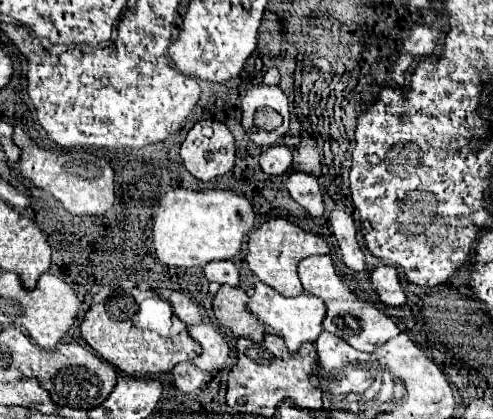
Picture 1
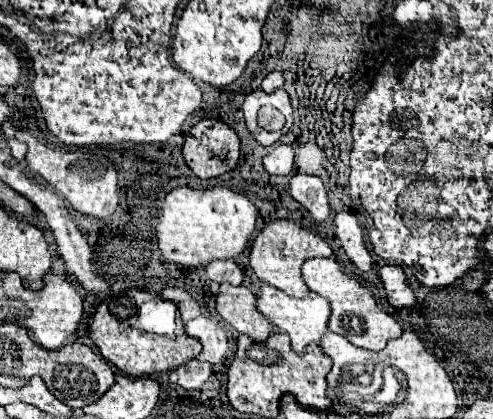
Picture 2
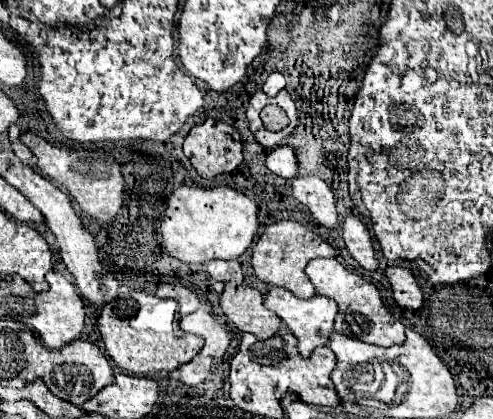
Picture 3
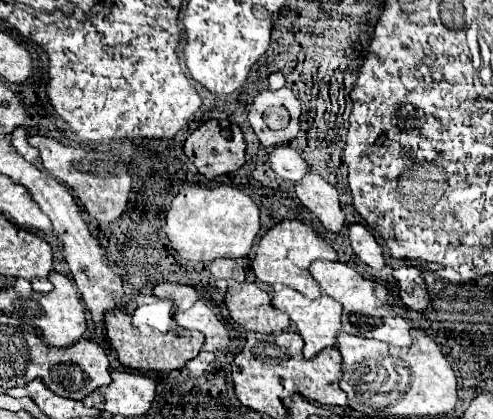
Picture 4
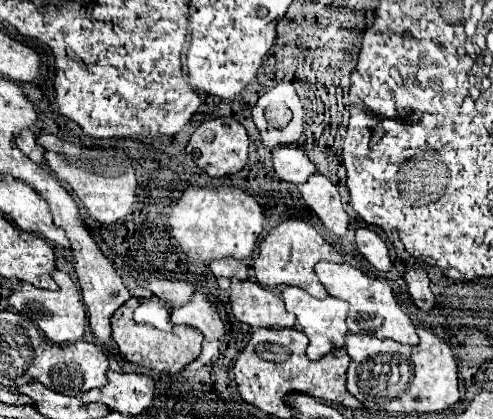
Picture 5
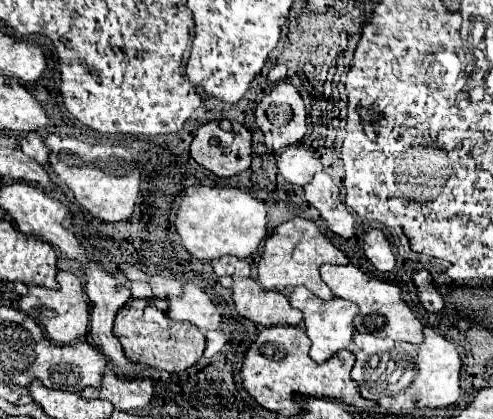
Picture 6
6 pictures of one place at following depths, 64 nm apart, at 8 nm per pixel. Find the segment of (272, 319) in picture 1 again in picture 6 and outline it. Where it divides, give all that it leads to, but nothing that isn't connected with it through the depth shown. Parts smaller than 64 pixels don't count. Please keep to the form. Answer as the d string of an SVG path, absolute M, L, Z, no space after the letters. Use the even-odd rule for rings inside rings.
M298 286L294 288L294 292L290 294L290 304L294 308L300 308L304 312L304 324L306 324L306 334L312 340L312 348L310 348L310 358L318 364L326 362L328 358L332 358L336 352L348 348L352 344L352 338L356 334L354 328L354 318L358 316L360 308L358 304L352 304L348 300L342 298L334 298L334 300L322 300L318 296L314 296L308 288Z

